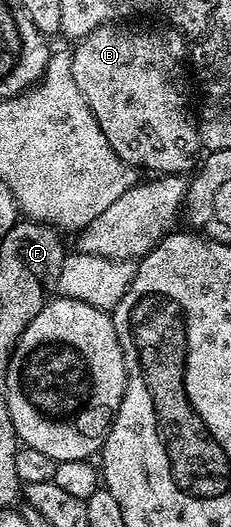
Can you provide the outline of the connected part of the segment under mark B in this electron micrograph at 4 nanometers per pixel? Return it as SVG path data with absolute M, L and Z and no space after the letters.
M115 24L103 25L101 29L96 29L90 36L83 38L77 44L80 46L75 46L72 49L72 74L74 75L74 83L78 83L78 91L82 91L86 103L94 115L94 119L98 119L98 127L102 127L102 135L106 135L110 147L114 147L114 151L122 160L128 162L133 167L139 167L141 165L144 169L153 169L151 172L156 175L187 174L187 169L192 164L194 164L193 166L197 164L198 158L202 153L202 146L200 143L200 127L197 118L194 116L194 105L193 102L192 105L188 102L188 73L184 70L185 38L172 27L164 27L161 33L131 33L130 30L124 28L128 27L117 27Z

